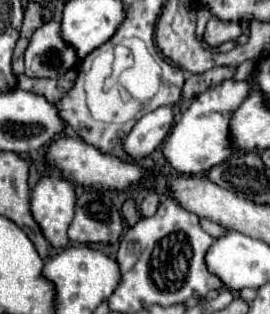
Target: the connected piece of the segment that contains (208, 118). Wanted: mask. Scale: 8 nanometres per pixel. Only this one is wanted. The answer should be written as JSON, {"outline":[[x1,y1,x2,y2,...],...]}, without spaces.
{"outline":[[228,79,222,85,198,95,192,101,192,105,182,113,180,121,174,125,172,133,168,135,162,147,164,159,170,163,170,167,176,169,178,173,194,175,206,173,214,165,222,163,232,153,232,147,228,147,228,119,232,117,236,107,240,107,240,103,246,99,248,91,250,91,248,81,236,83]]}

